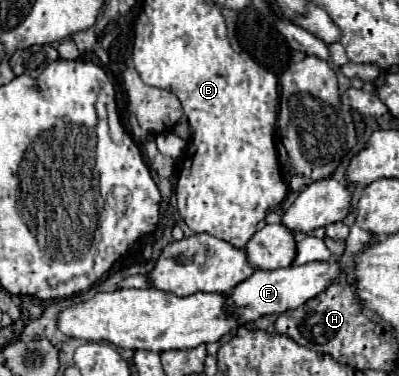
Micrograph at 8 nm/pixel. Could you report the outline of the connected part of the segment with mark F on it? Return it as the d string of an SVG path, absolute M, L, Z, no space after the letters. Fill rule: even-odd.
M308 262L302 266L288 266L280 270L256 270L244 284L238 284L232 292L228 292L228 312L244 322L254 322L266 314L282 314L286 310L300 308L310 298L324 292L330 284L340 280L342 276L340 262Z

